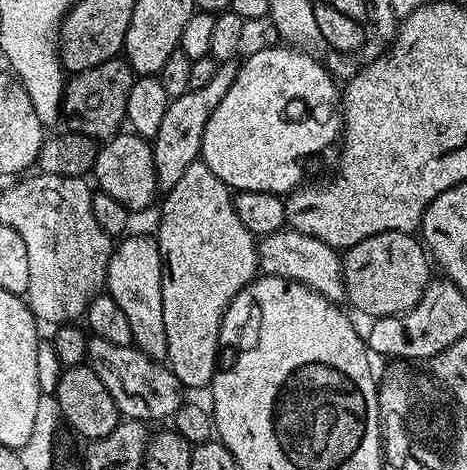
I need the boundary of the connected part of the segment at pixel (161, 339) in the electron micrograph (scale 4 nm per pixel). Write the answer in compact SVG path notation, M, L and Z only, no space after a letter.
M128 233L113 246L108 262L106 293L118 301L118 309L126 313L132 330L132 342L146 357L167 360L166 333L162 325L162 265L164 256L155 238Z

